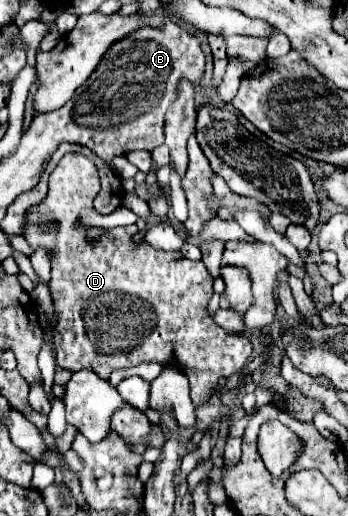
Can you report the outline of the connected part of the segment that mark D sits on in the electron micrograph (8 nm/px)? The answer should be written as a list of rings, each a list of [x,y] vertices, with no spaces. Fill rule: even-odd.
[[[66,153],[60,163],[56,165],[56,168],[49,177],[49,189],[44,203],[32,207],[32,211],[28,211],[26,215],[26,227],[24,227],[24,233],[42,233],[40,237],[44,237],[44,241],[50,243],[54,255],[52,255],[52,277],[48,281],[48,289],[50,289],[50,295],[52,295],[52,301],[54,301],[54,311],[56,311],[56,327],[54,327],[54,345],[56,345],[56,361],[60,367],[64,369],[70,369],[70,371],[80,371],[80,369],[92,369],[96,371],[102,379],[108,379],[110,373],[114,369],[120,369],[120,367],[134,367],[134,365],[140,365],[140,363],[160,363],[160,365],[174,365],[176,369],[180,369],[182,373],[188,375],[190,379],[190,385],[194,389],[194,405],[200,407],[204,405],[212,393],[216,391],[216,385],[218,385],[218,377],[230,377],[234,373],[238,373],[246,359],[250,357],[252,353],[252,343],[250,339],[246,337],[238,337],[238,335],[228,335],[226,331],[222,331],[206,313],[206,305],[210,301],[210,295],[214,293],[212,291],[212,277],[208,275],[206,267],[202,261],[190,261],[186,259],[180,251],[156,251],[154,247],[150,247],[148,243],[144,241],[132,241],[132,235],[138,233],[138,227],[136,225],[130,225],[130,227],[116,227],[116,229],[108,229],[104,233],[104,237],[98,241],[98,243],[86,243],[84,241],[84,235],[88,231],[88,227],[78,227],[76,225],[76,219],[78,219],[78,211],[82,207],[90,207],[92,201],[96,199],[98,191],[100,191],[100,177],[98,177],[98,169],[94,165],[92,159],[80,155],[80,153]]]

